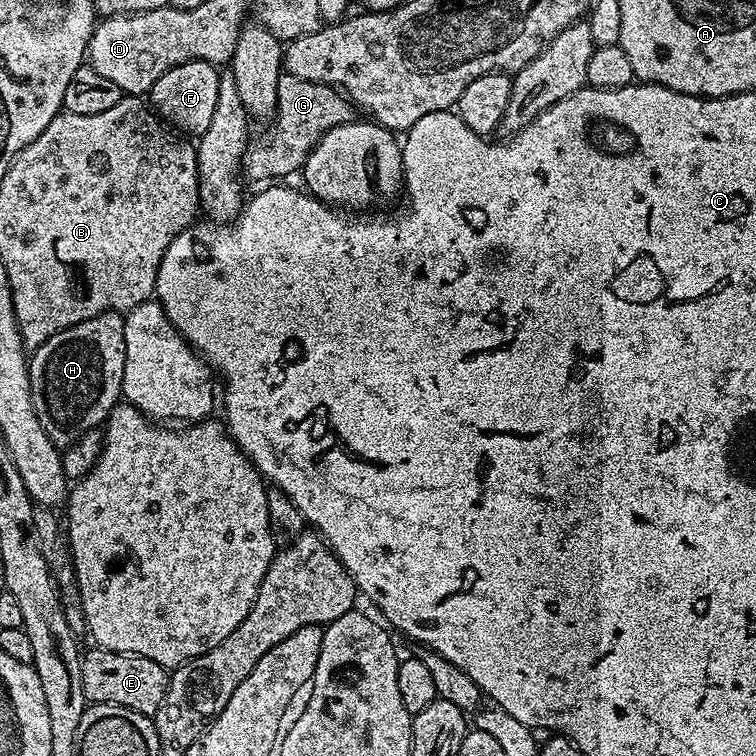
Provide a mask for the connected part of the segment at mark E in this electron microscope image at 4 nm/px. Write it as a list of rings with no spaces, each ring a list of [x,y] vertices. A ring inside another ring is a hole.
[[[95,646],[89,649],[89,652],[87,649],[83,653],[80,662],[82,690],[86,694],[88,704],[126,706],[126,710],[155,717],[158,706],[162,706],[162,698],[166,698],[169,669],[158,666],[158,662],[150,662],[150,658],[142,658],[138,654],[111,652]]]

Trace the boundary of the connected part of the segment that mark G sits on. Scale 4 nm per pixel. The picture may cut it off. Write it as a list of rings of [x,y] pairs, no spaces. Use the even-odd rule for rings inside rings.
[[[282,74],[278,78],[278,102],[274,117],[276,129],[265,140],[258,141],[256,148],[252,146],[247,149],[243,159],[243,175],[252,180],[264,180],[260,182],[276,182],[279,176],[299,173],[320,137],[334,130],[334,126],[353,123],[352,112],[352,101],[339,88]]]

